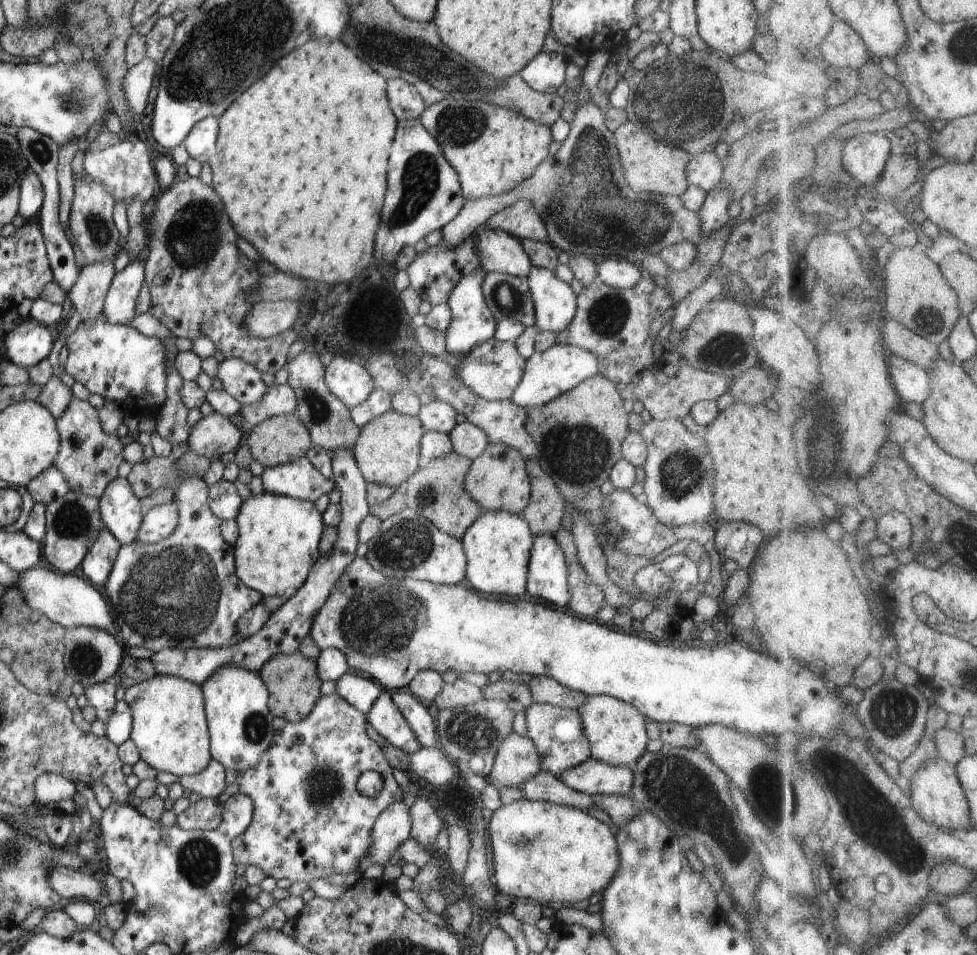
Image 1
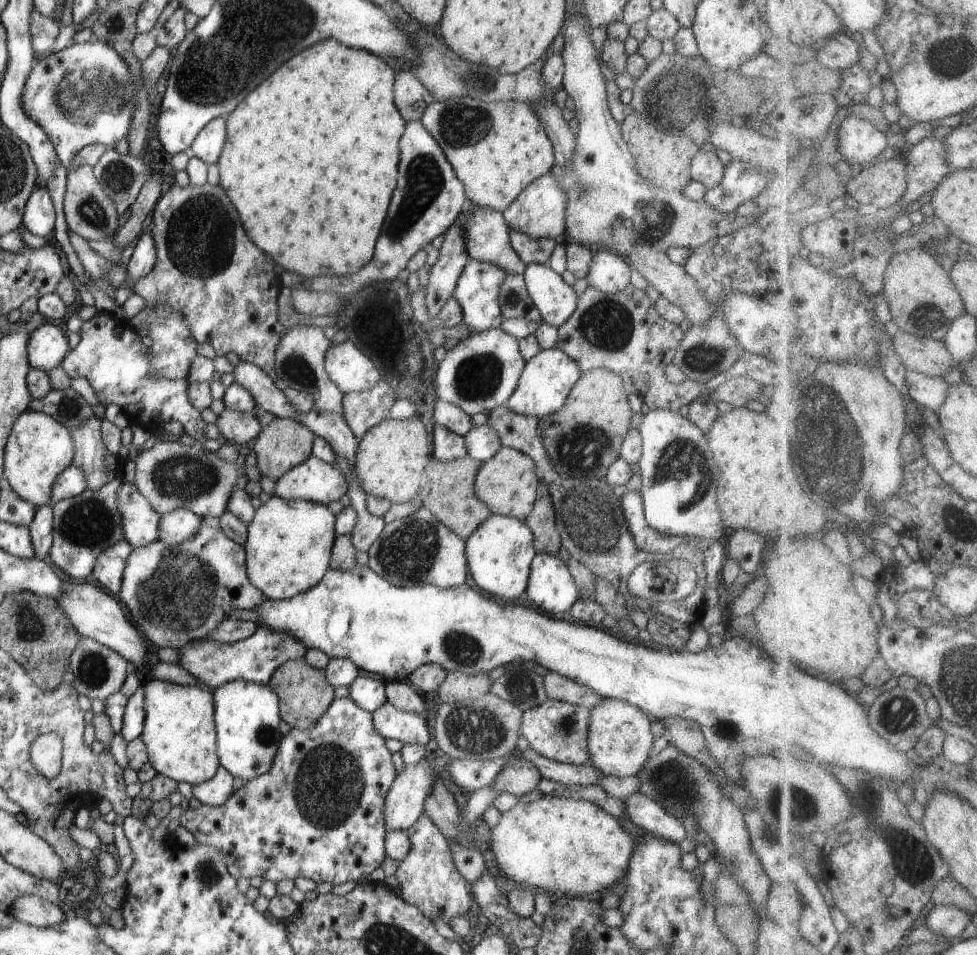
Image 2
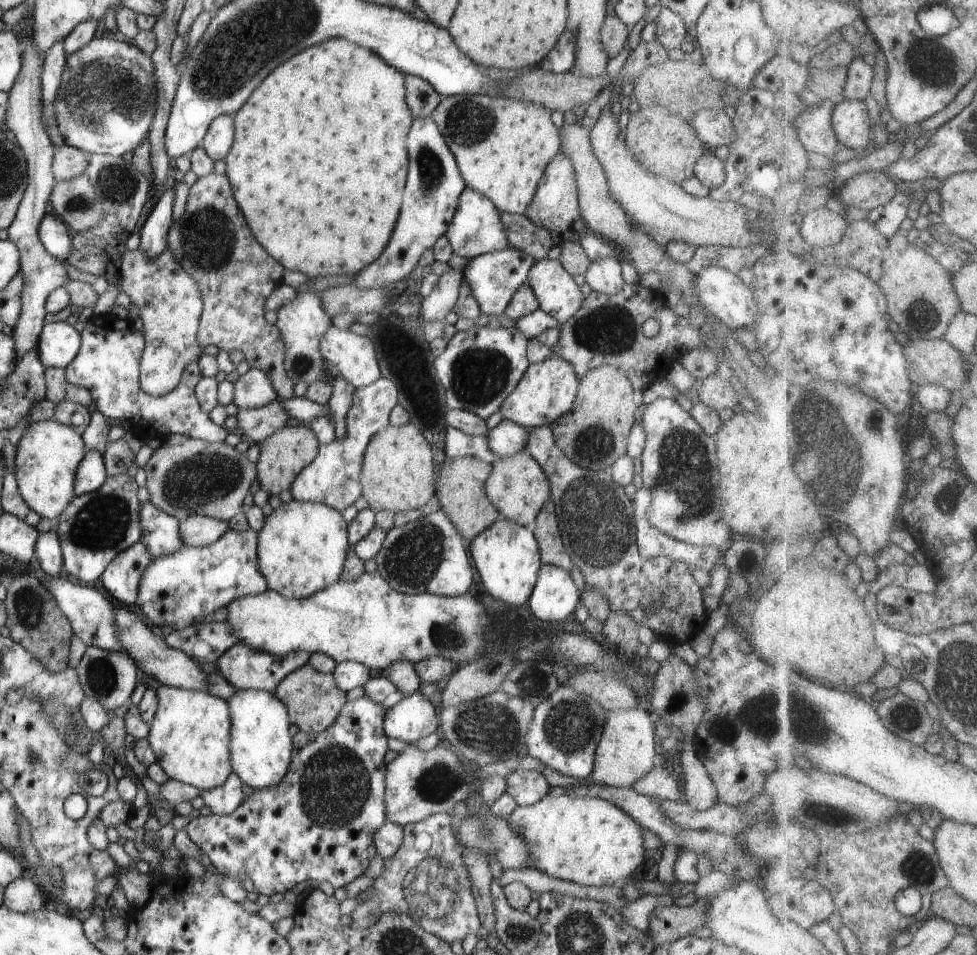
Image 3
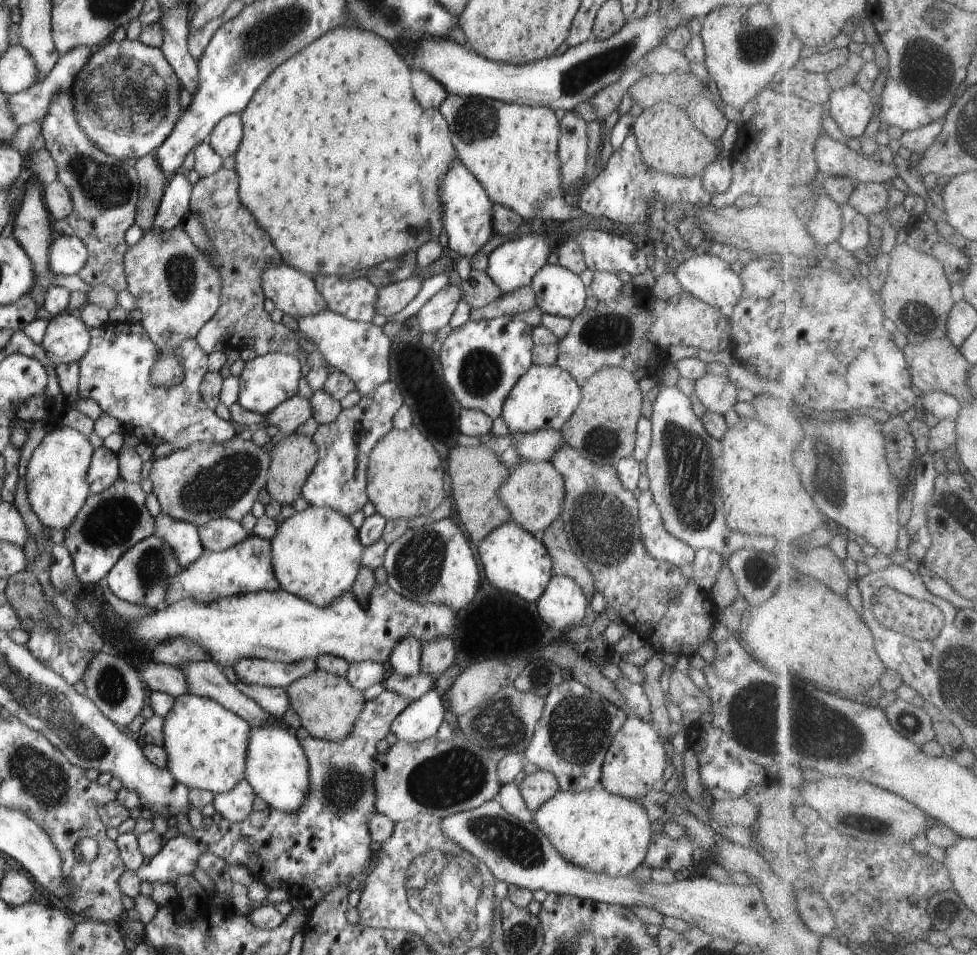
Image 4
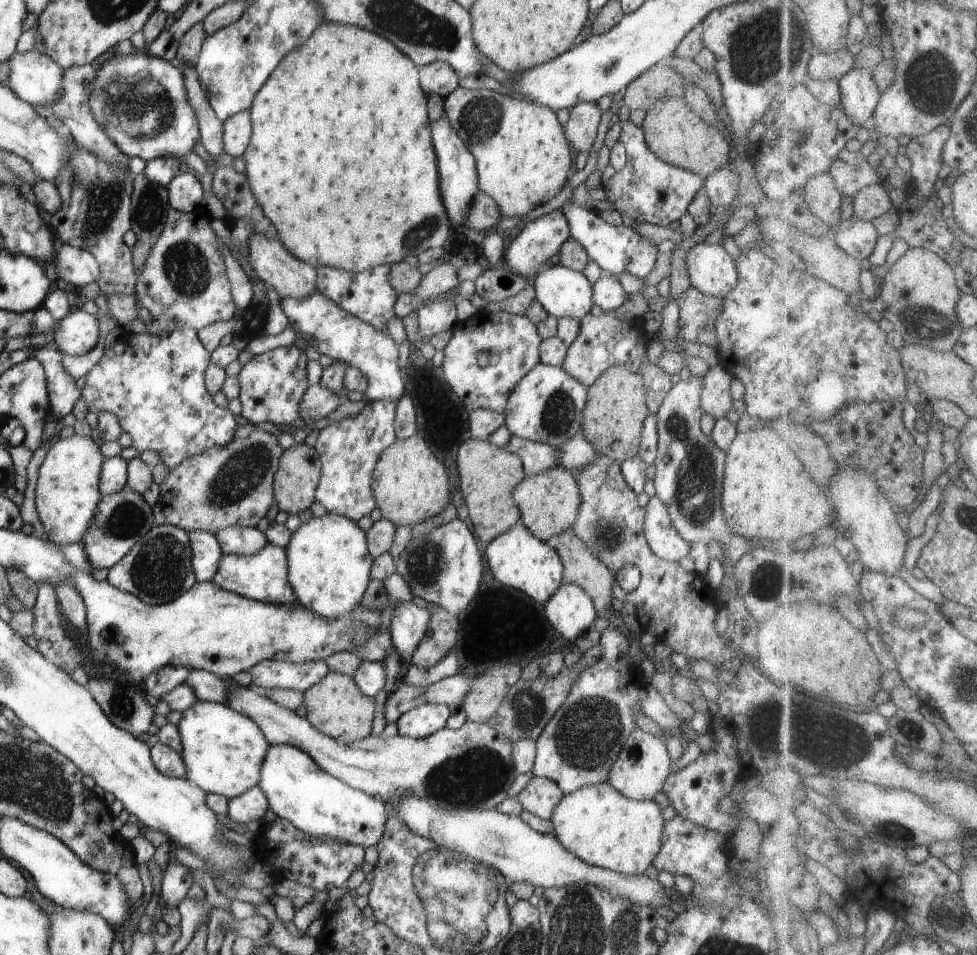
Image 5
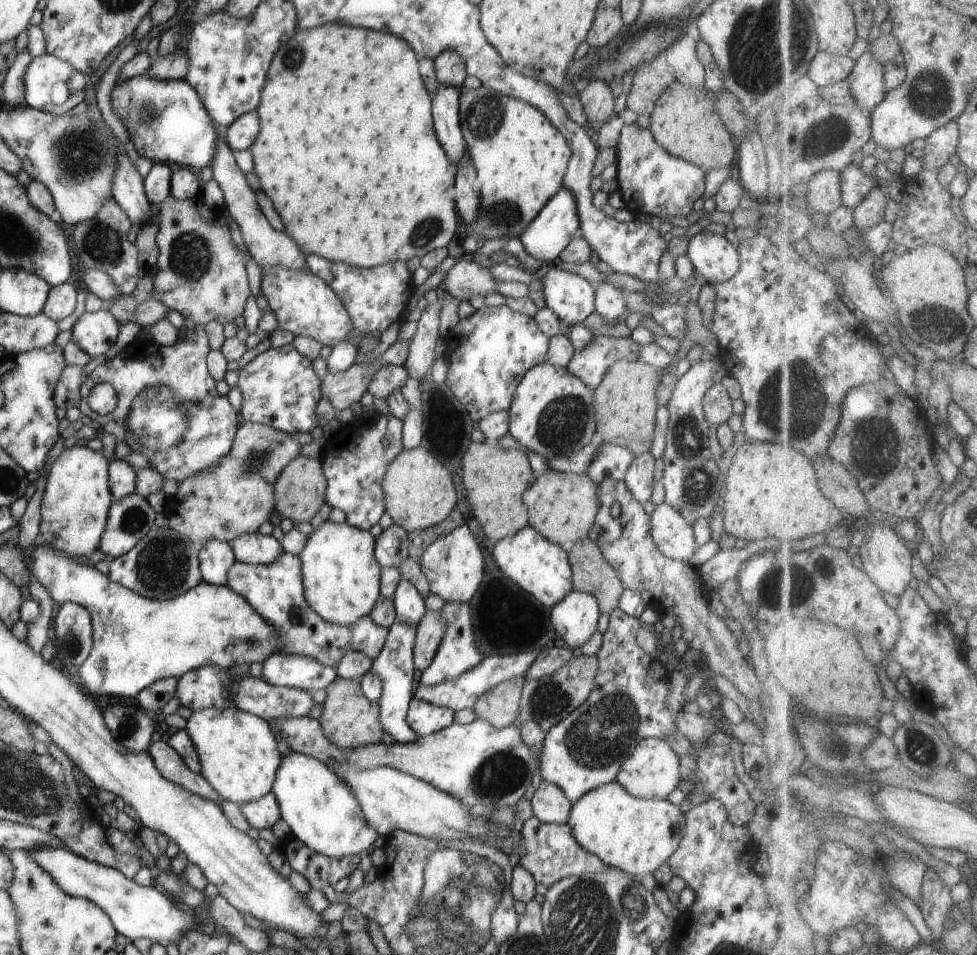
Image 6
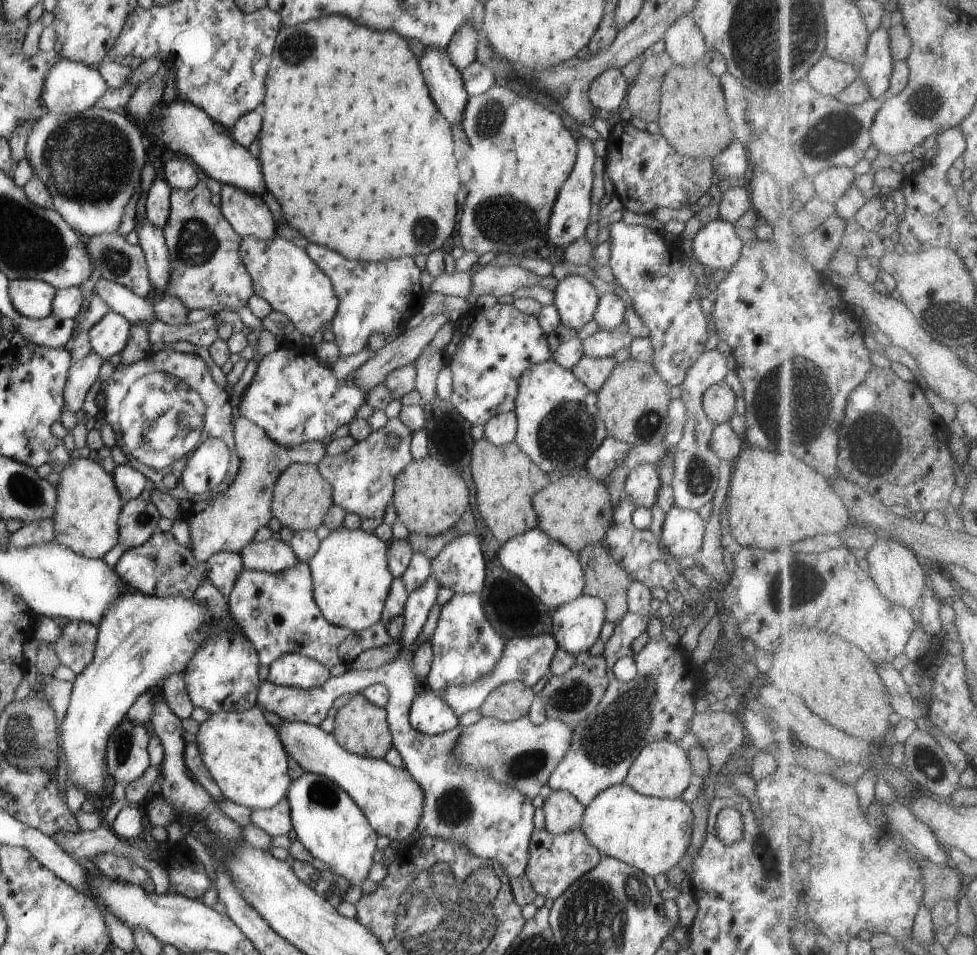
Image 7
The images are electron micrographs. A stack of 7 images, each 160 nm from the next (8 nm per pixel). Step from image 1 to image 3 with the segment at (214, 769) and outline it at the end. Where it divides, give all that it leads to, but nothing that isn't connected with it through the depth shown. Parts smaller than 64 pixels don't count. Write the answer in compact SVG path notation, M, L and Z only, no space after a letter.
M232 772L230 778L222 786L218 786L214 790L202 791L201 797L205 806L210 808L213 814L228 816L238 810L246 798L242 786L242 780Z

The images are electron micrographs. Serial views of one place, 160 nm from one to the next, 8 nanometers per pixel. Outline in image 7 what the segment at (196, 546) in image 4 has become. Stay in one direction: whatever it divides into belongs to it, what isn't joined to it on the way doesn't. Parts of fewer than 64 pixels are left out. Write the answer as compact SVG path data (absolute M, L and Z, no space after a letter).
M220 551L206 559L205 571L210 581L226 597L235 580L244 570L243 560L238 553Z

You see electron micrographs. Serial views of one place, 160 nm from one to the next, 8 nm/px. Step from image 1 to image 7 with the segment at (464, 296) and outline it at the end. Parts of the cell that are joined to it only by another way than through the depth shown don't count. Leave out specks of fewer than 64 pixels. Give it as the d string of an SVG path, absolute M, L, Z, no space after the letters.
M583 136L577 140L577 162L568 178L562 183L547 222L546 240L552 249L566 248L574 240L585 236L586 226L590 223L590 208L592 208L592 180L594 180L592 166L596 160L593 144L594 142Z

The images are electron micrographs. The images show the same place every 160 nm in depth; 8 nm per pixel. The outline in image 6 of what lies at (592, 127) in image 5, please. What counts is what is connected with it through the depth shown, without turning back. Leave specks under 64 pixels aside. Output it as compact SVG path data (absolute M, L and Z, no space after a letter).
M590 80L579 89L578 100L582 103L584 114L592 127L608 122L614 116L614 100L608 83Z

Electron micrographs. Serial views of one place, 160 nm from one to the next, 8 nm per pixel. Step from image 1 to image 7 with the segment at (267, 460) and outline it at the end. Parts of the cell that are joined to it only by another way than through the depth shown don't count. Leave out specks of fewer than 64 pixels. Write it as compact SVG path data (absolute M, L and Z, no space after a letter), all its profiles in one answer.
M294 463L287 466L277 478L271 500L271 511L282 527L294 532L315 531L322 523L327 510L333 505L332 485L320 474L317 465Z

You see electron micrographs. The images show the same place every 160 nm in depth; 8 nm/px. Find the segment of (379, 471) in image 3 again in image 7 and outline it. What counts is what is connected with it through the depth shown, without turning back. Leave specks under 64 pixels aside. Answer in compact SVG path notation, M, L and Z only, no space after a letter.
M429 454L422 460L410 461L398 474L391 504L396 510L397 520L410 533L434 536L447 531L460 520L462 513L468 509L468 491L453 467Z

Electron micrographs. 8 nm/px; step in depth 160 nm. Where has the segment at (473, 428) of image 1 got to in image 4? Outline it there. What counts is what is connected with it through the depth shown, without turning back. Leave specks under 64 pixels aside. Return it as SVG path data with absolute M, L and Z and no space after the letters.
M538 430L538 432L510 433L514 450L522 458L522 461L544 461L550 462L550 458L562 448L568 446L568 442L562 438L560 431Z

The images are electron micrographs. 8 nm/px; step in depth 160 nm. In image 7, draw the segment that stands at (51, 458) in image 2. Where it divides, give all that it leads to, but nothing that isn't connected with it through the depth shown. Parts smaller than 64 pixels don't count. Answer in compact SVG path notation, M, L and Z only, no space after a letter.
M89 457L72 459L60 474L61 478L55 486L55 540L83 557L102 559L119 543L118 519L125 500L118 494L112 475L98 461Z

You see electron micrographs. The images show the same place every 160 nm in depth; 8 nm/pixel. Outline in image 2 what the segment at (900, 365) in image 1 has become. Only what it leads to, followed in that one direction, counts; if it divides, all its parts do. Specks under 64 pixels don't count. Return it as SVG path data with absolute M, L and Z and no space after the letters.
M908 372L908 385L914 400L922 407L934 411L940 410L948 400L950 384L944 377L932 377L920 372Z

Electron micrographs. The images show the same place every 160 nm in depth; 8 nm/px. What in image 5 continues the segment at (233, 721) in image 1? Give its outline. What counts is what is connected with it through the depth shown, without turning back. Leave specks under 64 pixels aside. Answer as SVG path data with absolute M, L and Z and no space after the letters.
M289 744L270 745L257 785L277 817L318 838L340 839L364 848L378 844L385 831L387 809L382 801L330 776L309 754Z

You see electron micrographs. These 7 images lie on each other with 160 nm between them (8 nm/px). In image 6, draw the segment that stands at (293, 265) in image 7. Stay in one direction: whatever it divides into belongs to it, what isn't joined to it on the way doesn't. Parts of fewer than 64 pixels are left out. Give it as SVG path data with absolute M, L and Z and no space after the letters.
M283 267L262 269L262 275L261 292L266 296L280 329L292 332L296 337L313 338L330 348L334 348L340 341L350 341L360 350L366 334L355 331L346 307L318 275Z

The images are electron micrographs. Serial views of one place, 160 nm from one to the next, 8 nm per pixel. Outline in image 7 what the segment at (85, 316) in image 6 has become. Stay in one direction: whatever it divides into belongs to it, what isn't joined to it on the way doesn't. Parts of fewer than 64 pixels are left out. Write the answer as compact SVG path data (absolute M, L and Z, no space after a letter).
M108 311L88 330L91 349L103 361L118 354L126 346L131 322L114 311Z

